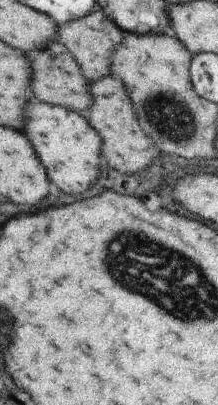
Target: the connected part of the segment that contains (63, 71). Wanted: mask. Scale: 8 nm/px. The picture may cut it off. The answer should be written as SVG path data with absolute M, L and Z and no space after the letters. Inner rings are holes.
M56 40L50 43L46 42L40 50L30 50L30 52L24 52L23 55L28 60L28 64L30 64L28 90L33 100L62 106L62 108L81 113L84 113L86 108L92 104L90 92L86 90L87 81L80 74L78 64L74 62L74 58L70 56L70 53L62 46L62 43Z

